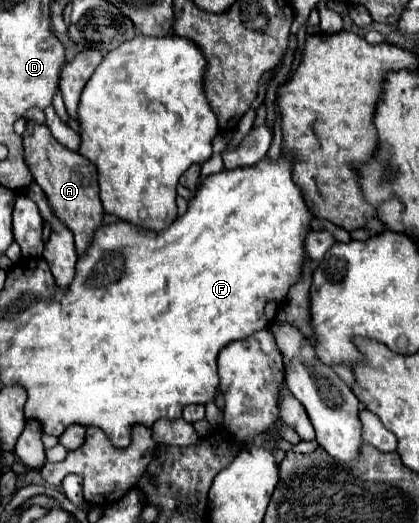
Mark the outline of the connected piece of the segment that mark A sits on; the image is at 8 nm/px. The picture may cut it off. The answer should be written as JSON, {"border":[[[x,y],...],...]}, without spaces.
{"border":[[[27,120],[23,132],[23,148],[25,148],[25,162],[35,178],[35,182],[47,194],[47,200],[55,212],[55,216],[67,224],[67,228],[75,236],[75,248],[79,254],[89,248],[95,230],[101,226],[103,206],[99,200],[99,186],[97,186],[97,168],[83,158],[81,154],[65,148],[59,144],[45,124],[35,120]]]}

